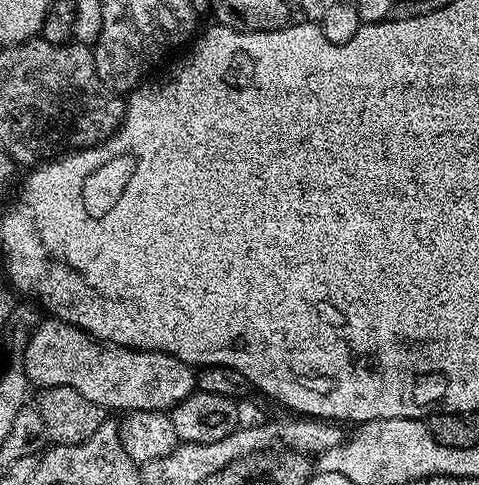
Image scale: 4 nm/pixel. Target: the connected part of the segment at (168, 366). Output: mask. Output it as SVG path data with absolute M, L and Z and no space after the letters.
M50 316L40 321L35 335L29 340L25 348L25 376L32 387L39 386L43 390L68 386L73 392L81 392L85 400L93 400L93 404L102 406L104 411L119 410L130 412L132 410L157 410L170 412L181 400L194 394L197 389L197 374L192 367L181 360L156 350L126 350L123 346L109 346L96 342L83 330L70 326L60 318Z

